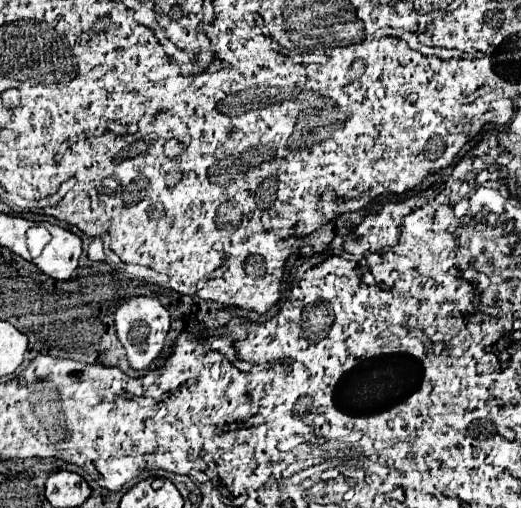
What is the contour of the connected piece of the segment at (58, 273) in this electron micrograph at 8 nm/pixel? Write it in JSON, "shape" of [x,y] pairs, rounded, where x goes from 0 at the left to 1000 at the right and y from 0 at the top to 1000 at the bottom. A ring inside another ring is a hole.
{"shape":[[[84,439],[84,447],[96,455],[100,474],[84,486],[84,494],[65,510],[65,522],[96,541],[100,549],[134,549],[142,541],[142,530],[150,526],[150,506],[157,498],[157,474],[138,455]]]}

